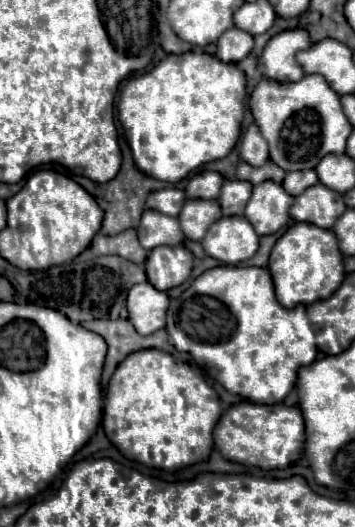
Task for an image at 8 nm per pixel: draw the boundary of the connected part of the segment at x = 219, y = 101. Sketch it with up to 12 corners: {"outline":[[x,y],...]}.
{"outline":[[168,54],[120,90],[136,168],[174,184],[240,138],[246,76]]}

